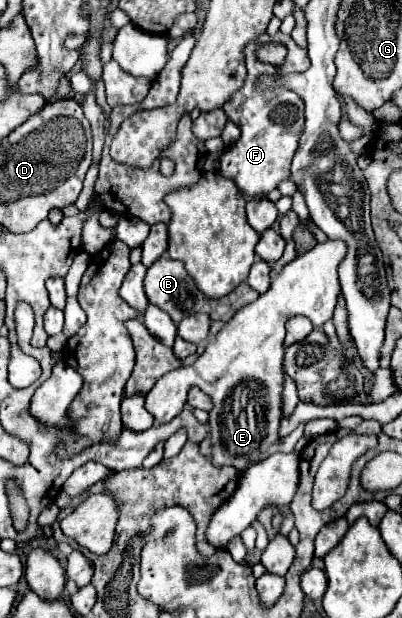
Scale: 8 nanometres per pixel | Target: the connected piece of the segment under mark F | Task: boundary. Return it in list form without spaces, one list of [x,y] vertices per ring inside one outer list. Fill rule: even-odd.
[[[278,32],[274,36],[267,33],[260,35],[255,40],[250,40],[244,48],[245,65],[247,68],[248,78],[246,84],[240,92],[236,92],[224,106],[222,110],[226,112],[226,116],[240,126],[242,136],[236,144],[232,144],[224,154],[222,154],[222,162],[220,162],[220,174],[232,178],[238,188],[248,194],[248,196],[262,196],[268,194],[270,190],[274,190],[278,186],[280,180],[290,178],[290,164],[294,158],[294,152],[298,148],[298,140],[304,128],[304,108],[302,108],[302,100],[298,94],[294,94],[292,90],[286,88],[272,88],[272,90],[256,90],[256,80],[262,74],[270,76],[286,76],[286,74],[302,73],[308,66],[308,52],[306,48],[300,48],[288,34]],[[276,40],[288,46],[288,56],[284,60],[281,67],[273,67],[264,62],[256,60],[256,46]]]

